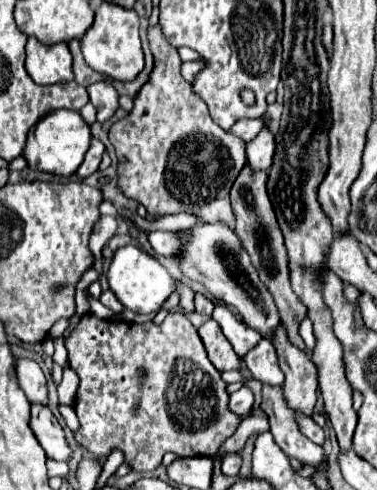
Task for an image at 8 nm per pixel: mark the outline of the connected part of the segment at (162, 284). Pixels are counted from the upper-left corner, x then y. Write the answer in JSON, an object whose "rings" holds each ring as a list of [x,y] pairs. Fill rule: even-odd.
{"rings":[[[125,245],[125,247],[115,251],[113,261],[109,265],[109,271],[107,271],[107,281],[109,281],[109,289],[123,303],[123,307],[131,309],[135,313],[155,313],[155,311],[159,311],[161,305],[165,303],[165,299],[175,289],[173,277],[161,267],[161,263],[135,245]]]}

